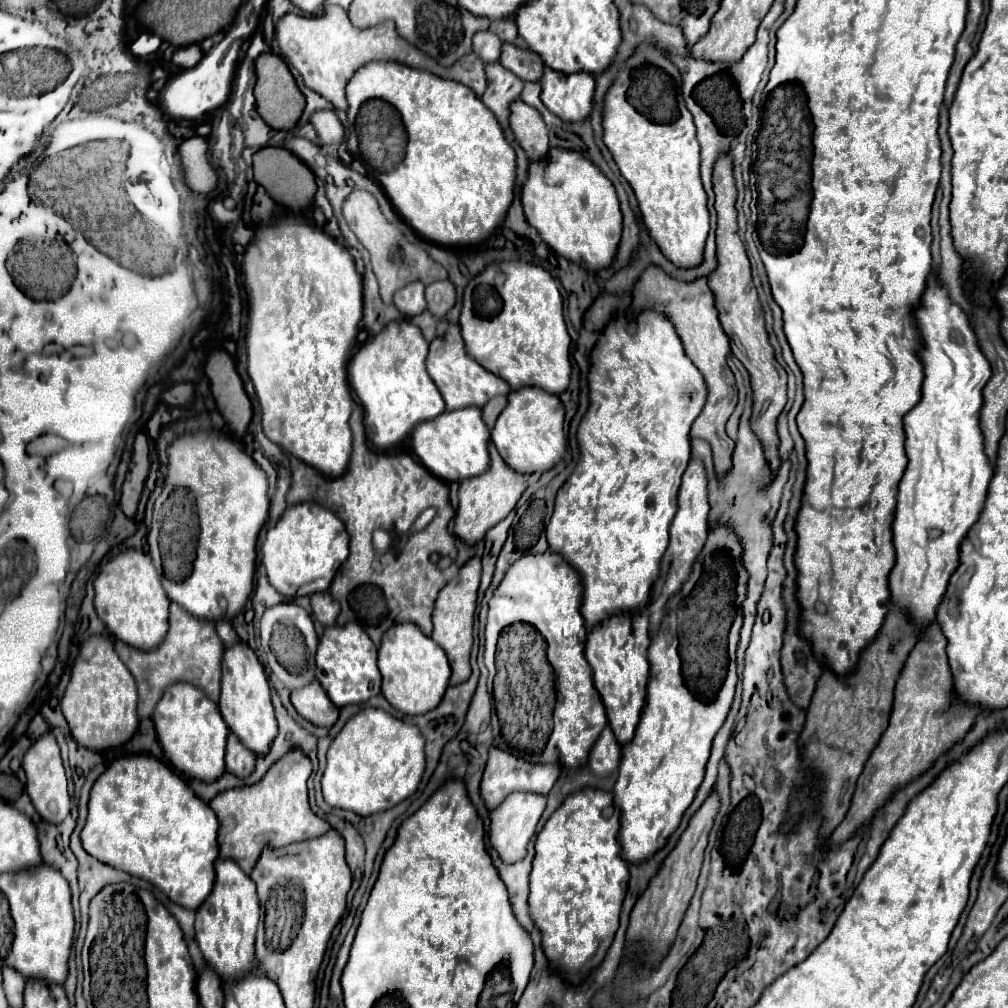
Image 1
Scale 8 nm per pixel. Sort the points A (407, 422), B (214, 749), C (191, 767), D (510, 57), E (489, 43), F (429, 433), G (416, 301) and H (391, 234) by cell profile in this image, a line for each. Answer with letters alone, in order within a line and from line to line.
A
B C
D
E
F
G
H

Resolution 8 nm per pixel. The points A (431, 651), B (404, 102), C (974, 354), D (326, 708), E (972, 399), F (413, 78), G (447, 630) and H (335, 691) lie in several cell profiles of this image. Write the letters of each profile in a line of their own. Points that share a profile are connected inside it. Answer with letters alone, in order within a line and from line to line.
A
B F
C E
D
G
H

